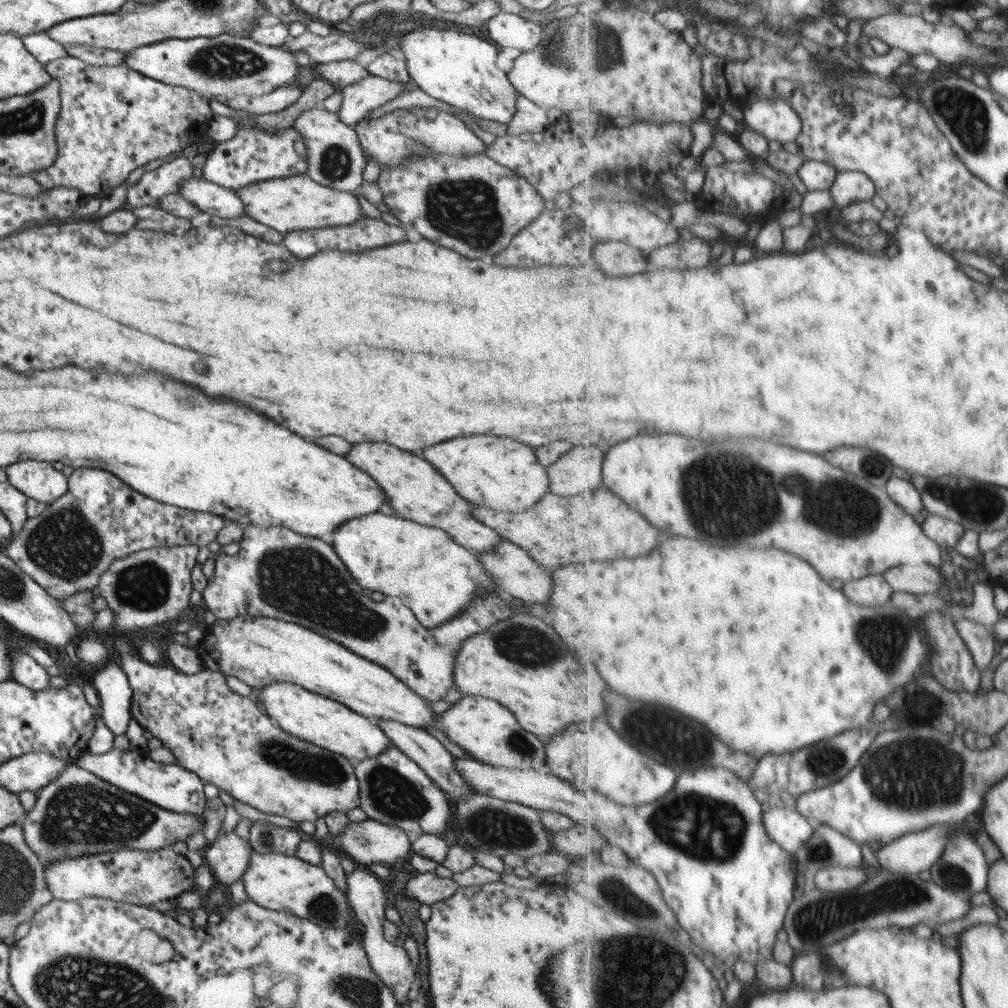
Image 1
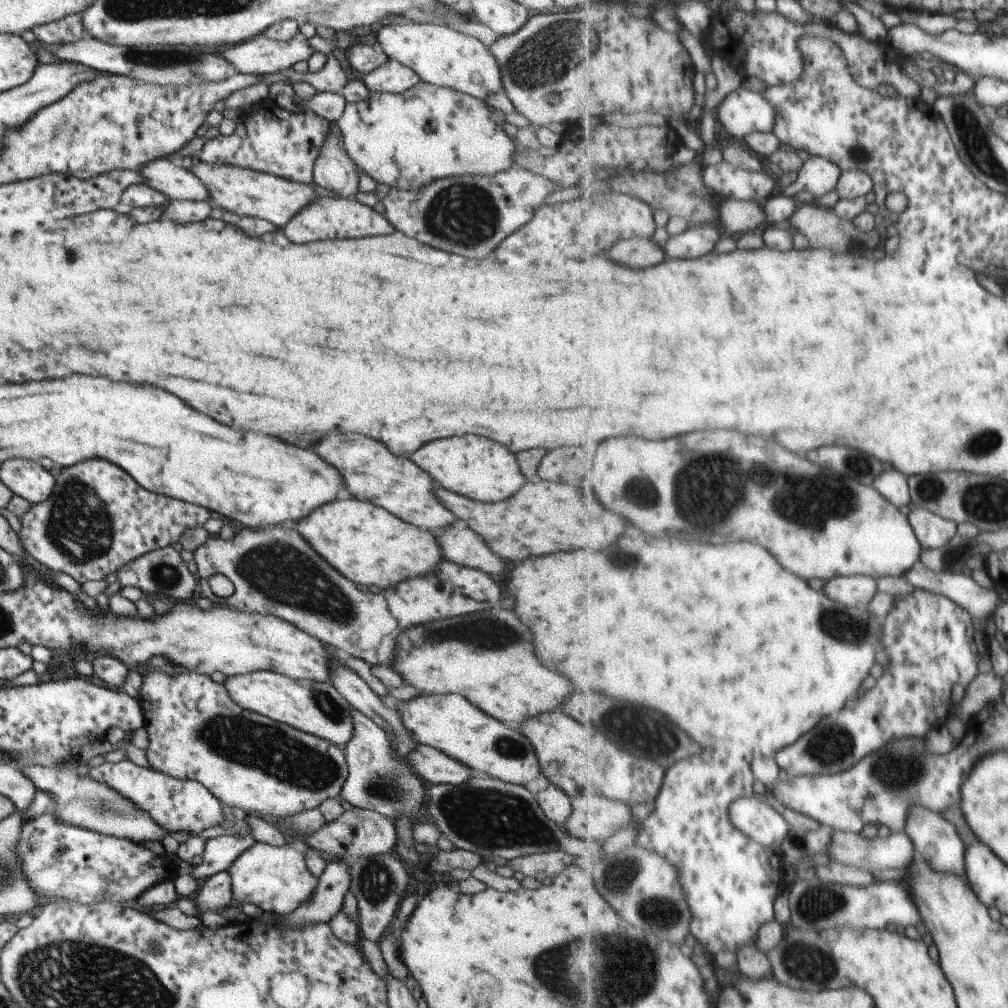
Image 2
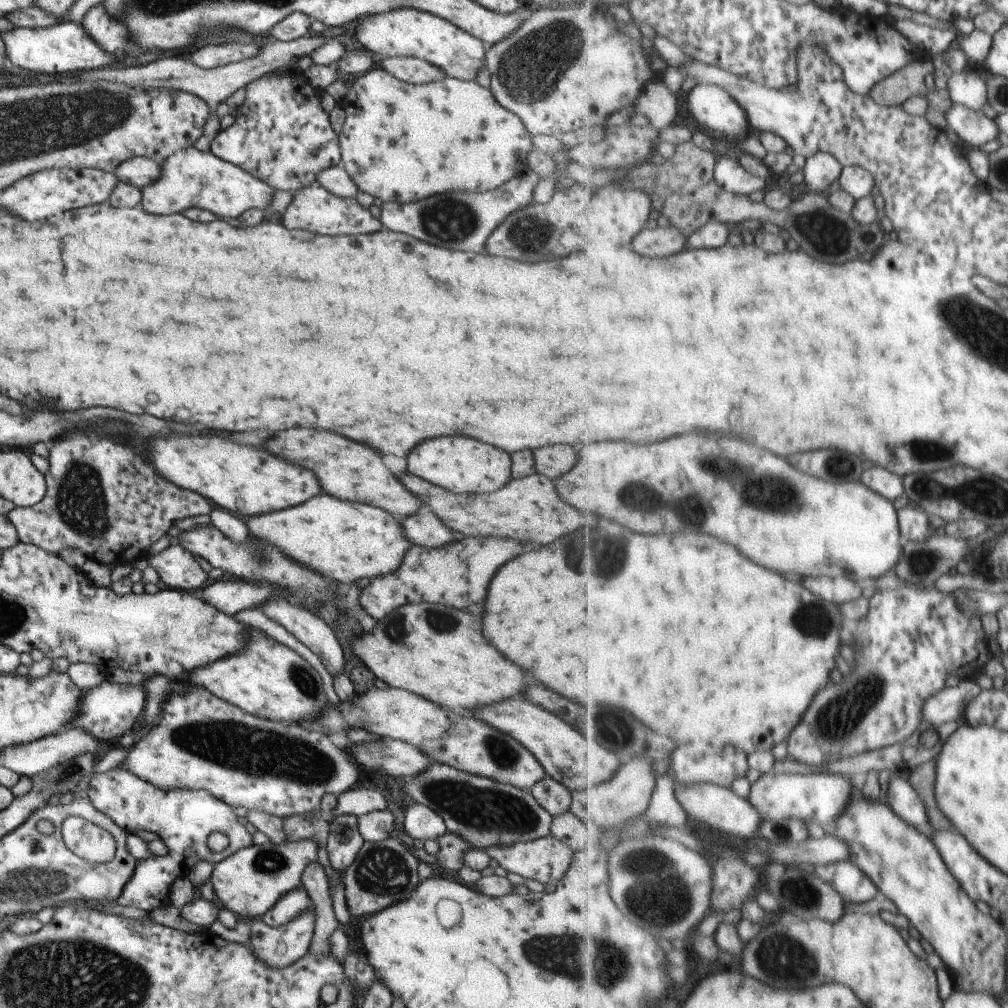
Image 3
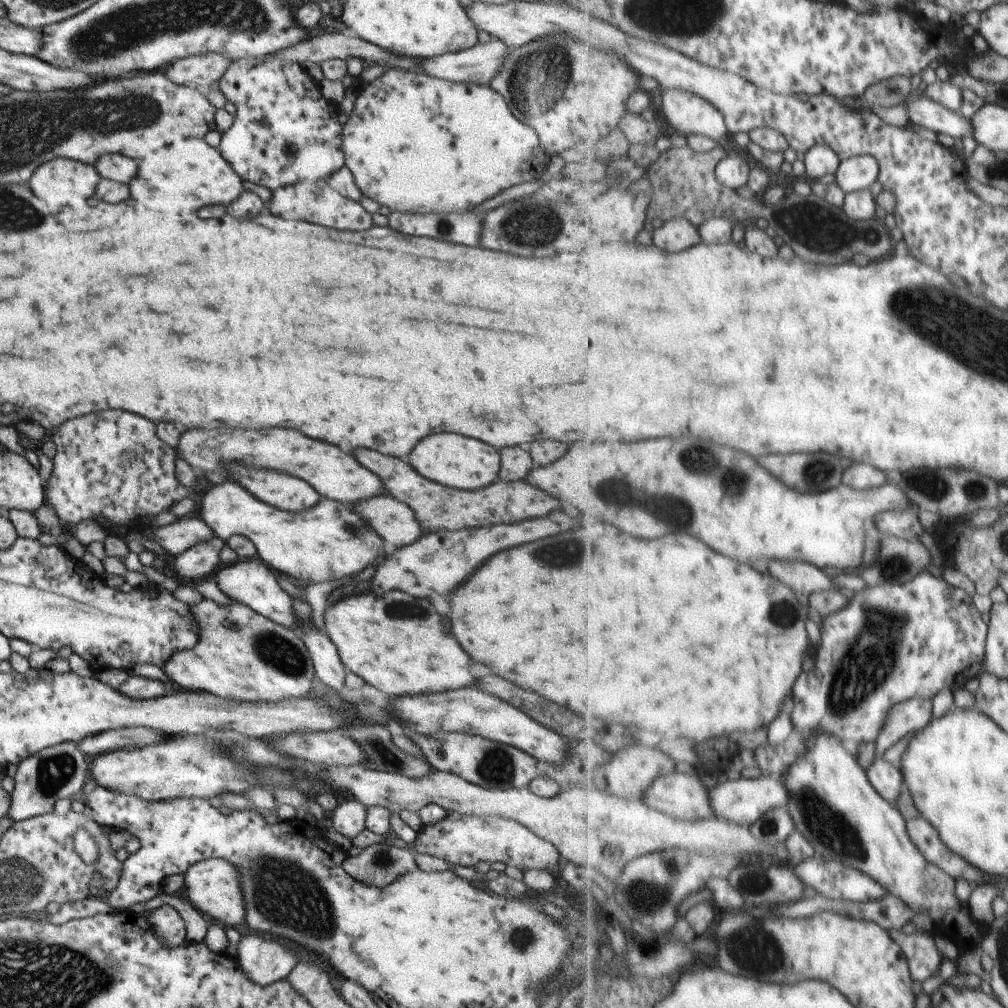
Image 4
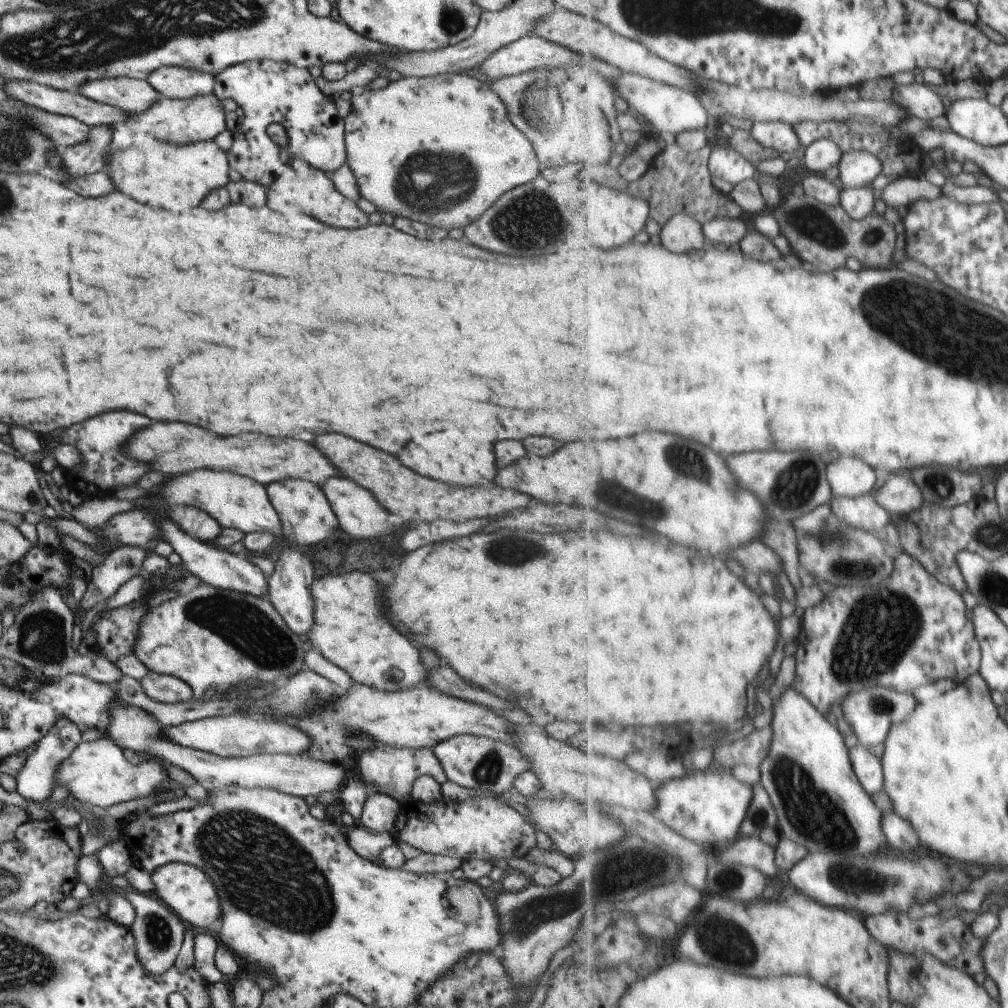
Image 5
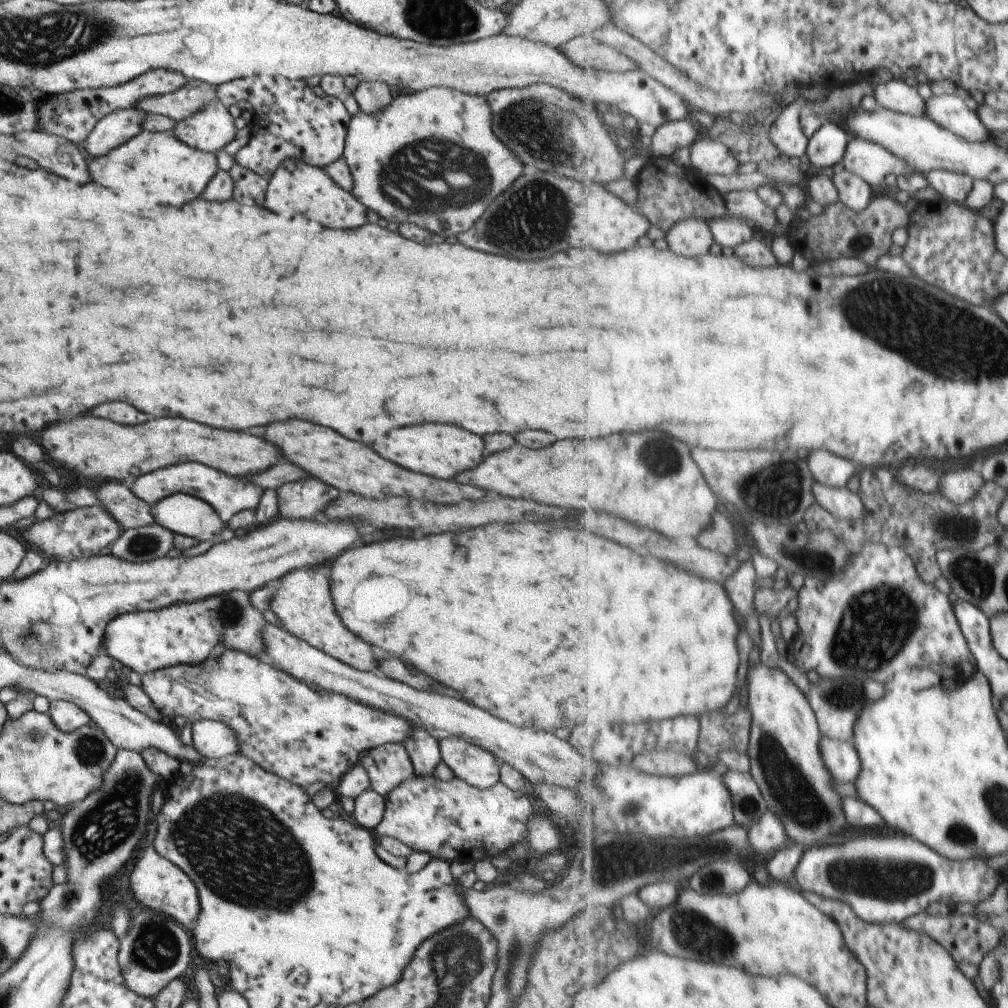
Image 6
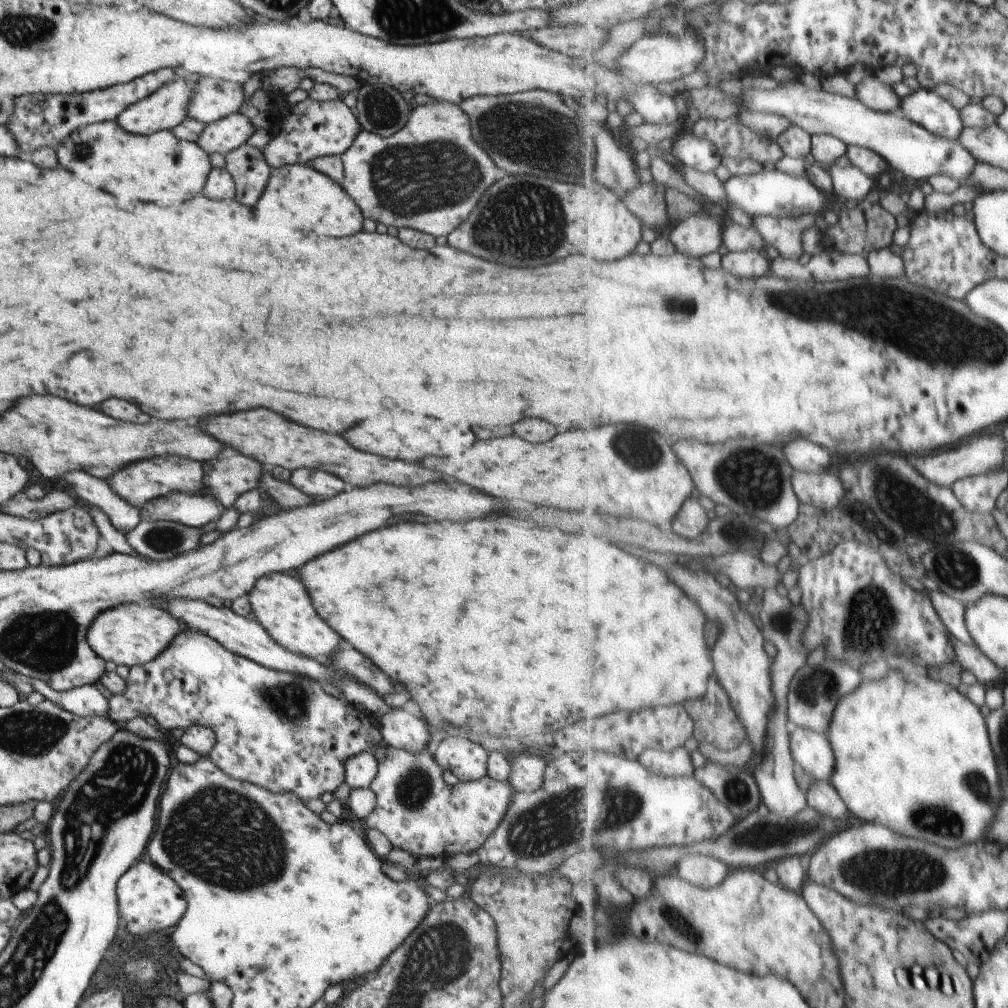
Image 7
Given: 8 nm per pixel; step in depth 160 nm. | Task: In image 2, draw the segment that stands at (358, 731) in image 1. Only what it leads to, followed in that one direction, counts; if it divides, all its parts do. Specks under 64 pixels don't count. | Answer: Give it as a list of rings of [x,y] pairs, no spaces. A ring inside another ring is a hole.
[[[270,670],[227,675],[222,685],[229,698],[245,709],[343,748],[352,733],[349,704],[327,681],[294,679]]]

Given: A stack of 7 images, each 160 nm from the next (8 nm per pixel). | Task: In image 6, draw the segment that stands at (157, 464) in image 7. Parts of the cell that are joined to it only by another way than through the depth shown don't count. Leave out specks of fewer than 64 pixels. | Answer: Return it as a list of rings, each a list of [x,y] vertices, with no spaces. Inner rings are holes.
[[[185,462],[185,464],[174,464],[163,467],[153,472],[148,472],[137,477],[131,486],[131,492],[139,496],[139,500],[145,504],[152,505],[155,501],[161,500],[177,491],[191,494],[203,499],[217,513],[217,516],[225,524],[229,516],[233,516],[241,508],[255,508],[259,502],[262,489],[243,478],[235,478],[218,470],[211,470],[208,466],[197,464],[197,462]]]

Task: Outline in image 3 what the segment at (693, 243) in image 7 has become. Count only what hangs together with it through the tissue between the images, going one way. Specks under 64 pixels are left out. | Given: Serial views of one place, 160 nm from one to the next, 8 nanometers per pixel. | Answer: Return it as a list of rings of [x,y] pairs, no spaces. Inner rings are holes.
[[[673,225],[669,227],[657,226],[654,229],[643,230],[633,240],[633,248],[637,252],[643,252],[643,256],[667,258],[667,256],[681,252],[685,248],[688,238],[679,228]]]

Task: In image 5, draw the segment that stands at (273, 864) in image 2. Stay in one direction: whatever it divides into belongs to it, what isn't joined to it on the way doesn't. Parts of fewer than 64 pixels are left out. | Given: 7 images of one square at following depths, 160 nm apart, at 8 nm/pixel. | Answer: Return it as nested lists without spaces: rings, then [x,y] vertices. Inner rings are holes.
[[[163,863],[150,872],[155,896],[179,917],[179,920],[199,930],[211,930],[211,924],[220,917],[219,898],[214,885],[204,872],[185,863]]]

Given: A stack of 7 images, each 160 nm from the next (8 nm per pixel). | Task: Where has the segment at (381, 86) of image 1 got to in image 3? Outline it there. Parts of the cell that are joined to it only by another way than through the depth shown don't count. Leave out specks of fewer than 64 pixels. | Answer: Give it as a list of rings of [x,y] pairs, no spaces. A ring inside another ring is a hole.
[[[395,57],[378,61],[379,67],[399,80],[411,83],[430,83],[446,76],[438,66],[415,57]]]

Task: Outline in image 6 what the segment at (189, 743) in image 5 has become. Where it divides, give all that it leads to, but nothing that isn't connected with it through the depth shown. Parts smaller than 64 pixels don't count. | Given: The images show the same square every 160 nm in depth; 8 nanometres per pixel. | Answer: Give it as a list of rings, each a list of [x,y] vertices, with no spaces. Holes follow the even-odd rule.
[[[211,719],[192,721],[192,747],[201,757],[219,758],[238,753],[235,735],[227,725]]]

